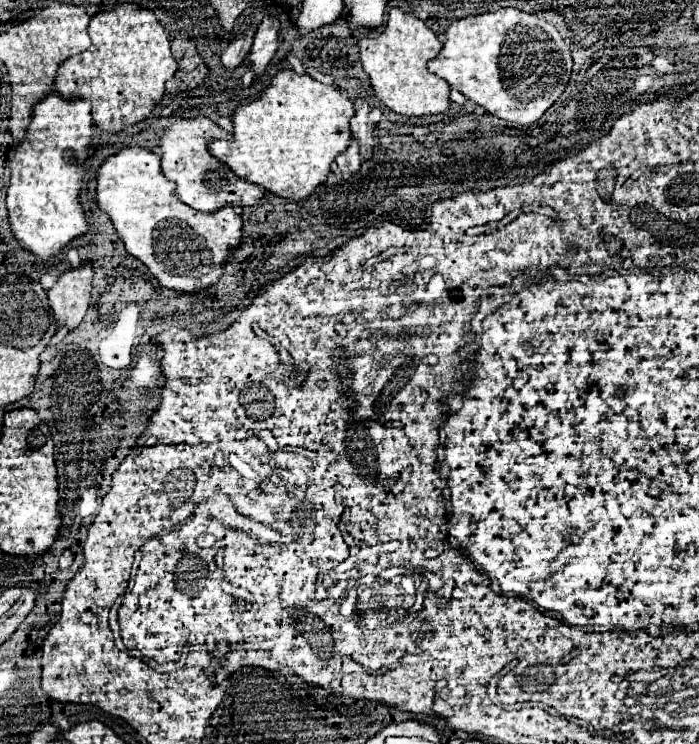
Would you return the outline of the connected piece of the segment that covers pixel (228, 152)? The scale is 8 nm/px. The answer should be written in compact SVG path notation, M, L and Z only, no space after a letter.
M282 70L262 98L236 108L232 116L234 142L214 140L210 154L230 166L242 180L264 186L288 200L306 200L326 182L336 156L350 146L352 116L352 102L334 86L322 84L308 74L298 76L294 70Z

